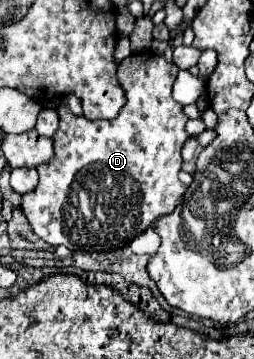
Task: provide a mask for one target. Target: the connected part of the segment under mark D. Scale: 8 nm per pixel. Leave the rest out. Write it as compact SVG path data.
M152 52L132 54L118 66L118 78L126 94L126 104L114 120L92 122L84 116L74 116L64 104L56 108L60 126L52 136L54 156L38 166L40 184L34 192L22 194L20 204L36 236L52 246L64 244L68 250L108 252L112 248L126 246L160 216L166 216L176 208L178 200L186 192L186 186L178 178L182 168L180 150L190 136L186 132L188 116L184 114L184 106L172 98L172 84L178 70L180 68L164 56Z

